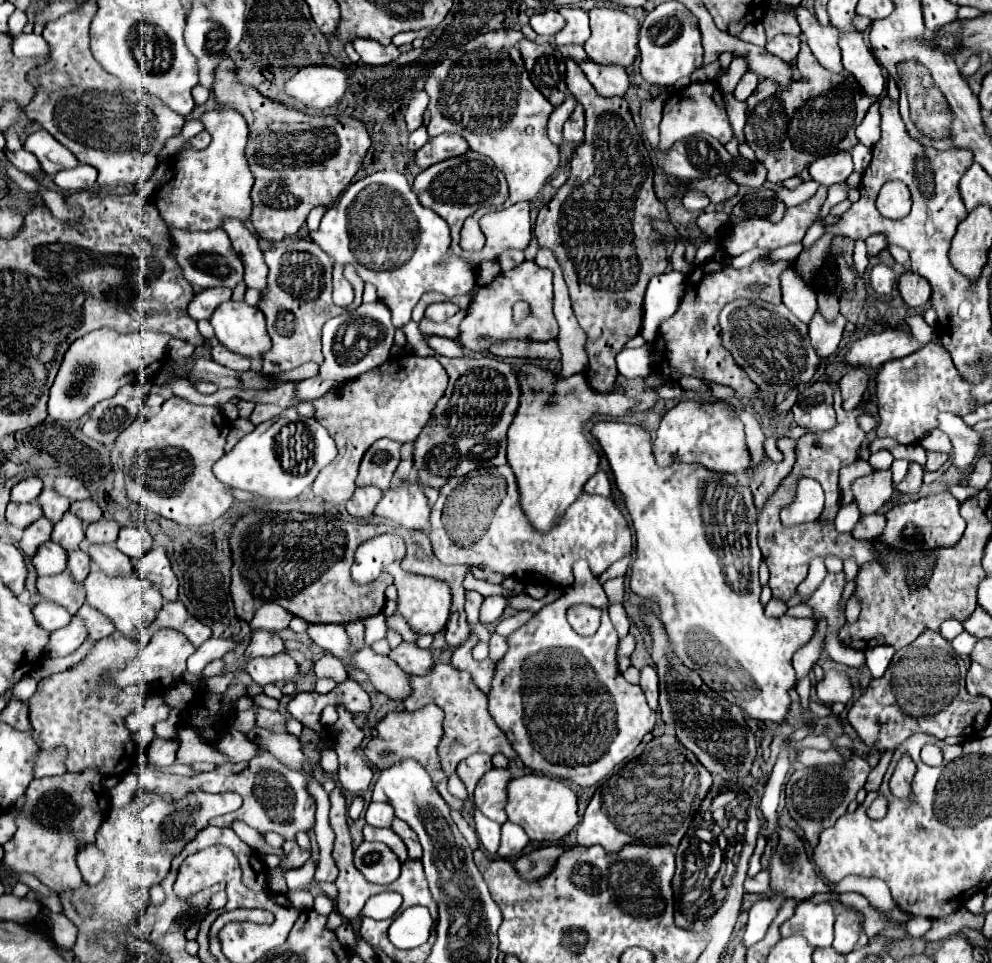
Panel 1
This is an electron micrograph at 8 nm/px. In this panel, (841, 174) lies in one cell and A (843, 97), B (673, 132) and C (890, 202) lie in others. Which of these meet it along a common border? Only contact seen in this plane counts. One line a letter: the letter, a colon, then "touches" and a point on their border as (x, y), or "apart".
A: touches (828, 154)
B: apart
C: apart

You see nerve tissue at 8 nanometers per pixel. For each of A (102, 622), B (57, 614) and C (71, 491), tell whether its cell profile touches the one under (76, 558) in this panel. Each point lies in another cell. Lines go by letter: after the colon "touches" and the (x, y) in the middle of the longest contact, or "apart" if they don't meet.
A: apart
B: apart
C: apart

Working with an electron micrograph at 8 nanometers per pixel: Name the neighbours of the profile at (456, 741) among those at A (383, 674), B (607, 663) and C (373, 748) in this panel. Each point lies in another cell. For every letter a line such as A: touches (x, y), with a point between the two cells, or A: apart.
A: touches (410, 687)
B: touches (500, 727)
C: touches (442, 732)

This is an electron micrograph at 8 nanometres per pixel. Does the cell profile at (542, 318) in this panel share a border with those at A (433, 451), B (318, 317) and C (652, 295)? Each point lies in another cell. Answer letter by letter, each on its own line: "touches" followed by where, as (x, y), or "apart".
A: touches (476, 354)
B: apart
C: apart

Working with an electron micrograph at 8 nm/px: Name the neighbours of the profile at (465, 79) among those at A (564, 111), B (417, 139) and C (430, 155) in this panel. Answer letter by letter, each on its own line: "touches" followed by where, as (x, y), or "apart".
A: touches (546, 129)
B: touches (426, 130)
C: touches (457, 133)

